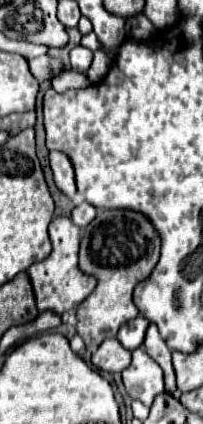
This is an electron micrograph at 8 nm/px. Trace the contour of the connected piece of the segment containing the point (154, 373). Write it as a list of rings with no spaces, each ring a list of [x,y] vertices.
[[[140,346],[132,354],[132,364],[122,372],[126,392],[132,400],[140,400],[144,406],[152,406],[154,398],[164,392],[162,368]]]

